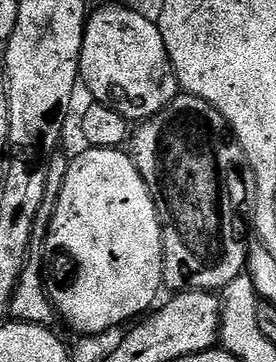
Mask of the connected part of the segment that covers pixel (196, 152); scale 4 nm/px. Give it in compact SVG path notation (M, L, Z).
M177 94L161 112L154 114L146 121L137 123L134 131L131 133L131 158L138 166L138 170L146 182L146 186L150 190L150 194L154 198L156 209L158 210L160 229L162 230L162 242L164 243L164 288L167 291L170 290L169 293L211 292L216 294L230 282L234 282L234 278L238 278L245 271L250 251L250 245L248 245L248 236L250 240L250 220L246 212L244 216L244 203L247 200L249 203L253 199L254 192L249 185L248 188L244 185L244 176L239 172L239 168L243 169L246 164L244 154L240 151L239 147L231 146L232 148L228 148L228 140L230 144L230 129L227 122L222 118L222 114L218 114L218 110L214 110L214 106L210 106L202 98L187 94Z

